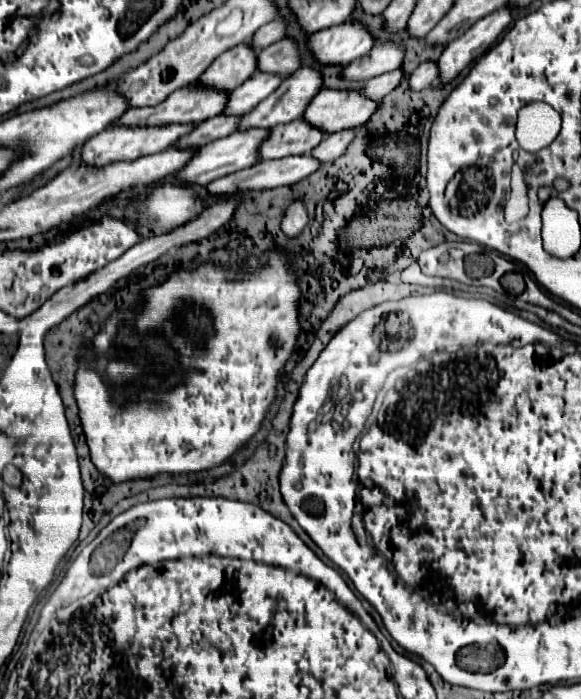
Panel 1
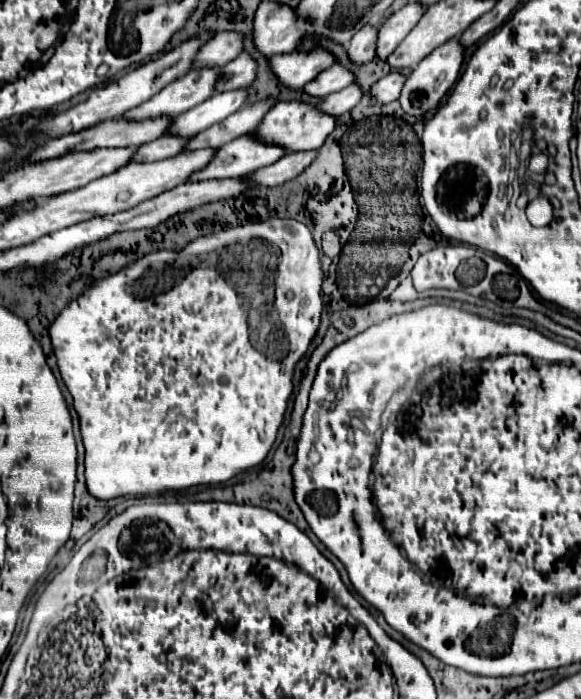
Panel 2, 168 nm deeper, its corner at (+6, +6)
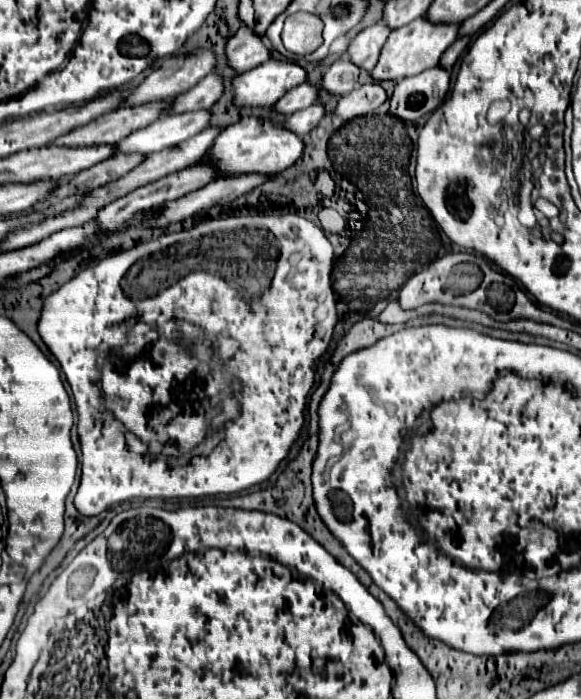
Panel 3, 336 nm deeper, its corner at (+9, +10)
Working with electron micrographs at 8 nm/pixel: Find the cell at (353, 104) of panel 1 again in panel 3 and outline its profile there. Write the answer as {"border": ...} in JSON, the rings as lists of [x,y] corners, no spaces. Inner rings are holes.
{"border":[[[242,118],[238,124],[232,124],[218,134],[212,148],[208,150],[208,162],[216,168],[218,178],[240,176],[250,172],[272,176],[292,166],[300,158],[302,150],[304,144],[296,134],[282,130],[280,126],[274,126],[272,122],[262,118]]]}

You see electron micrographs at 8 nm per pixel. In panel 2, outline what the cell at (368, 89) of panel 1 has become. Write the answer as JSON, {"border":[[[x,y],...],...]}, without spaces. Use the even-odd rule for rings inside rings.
{"border":[[[353,82],[351,86],[343,88],[343,90],[335,92],[335,94],[329,94],[329,96],[319,104],[319,108],[321,108],[323,112],[327,112],[327,114],[341,116],[341,114],[353,110],[353,108],[361,102],[361,96],[363,96],[363,88],[361,88],[357,82]]]}

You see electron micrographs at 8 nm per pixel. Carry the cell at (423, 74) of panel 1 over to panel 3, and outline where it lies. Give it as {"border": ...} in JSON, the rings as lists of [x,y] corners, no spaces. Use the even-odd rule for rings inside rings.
{"border":[[[374,82],[374,84],[356,86],[350,94],[338,100],[338,106],[334,108],[334,118],[346,122],[358,116],[366,116],[368,112],[376,110],[384,100],[386,100],[386,92],[380,84]]]}

